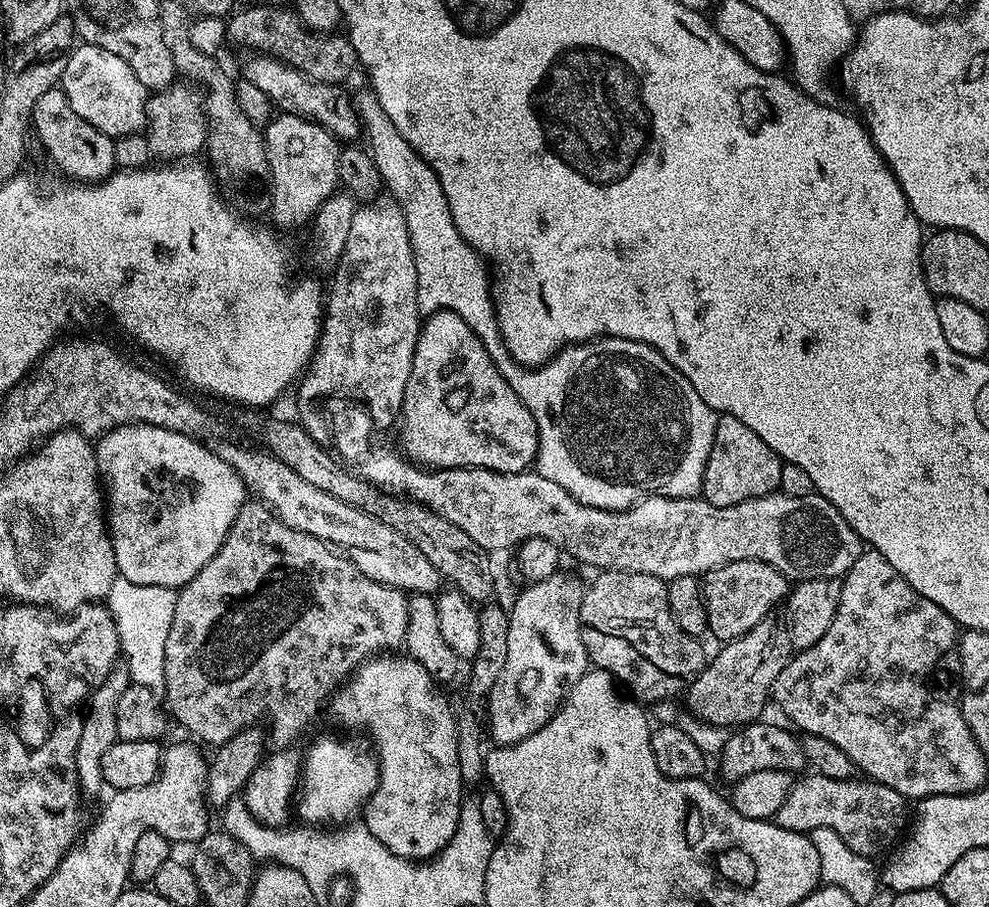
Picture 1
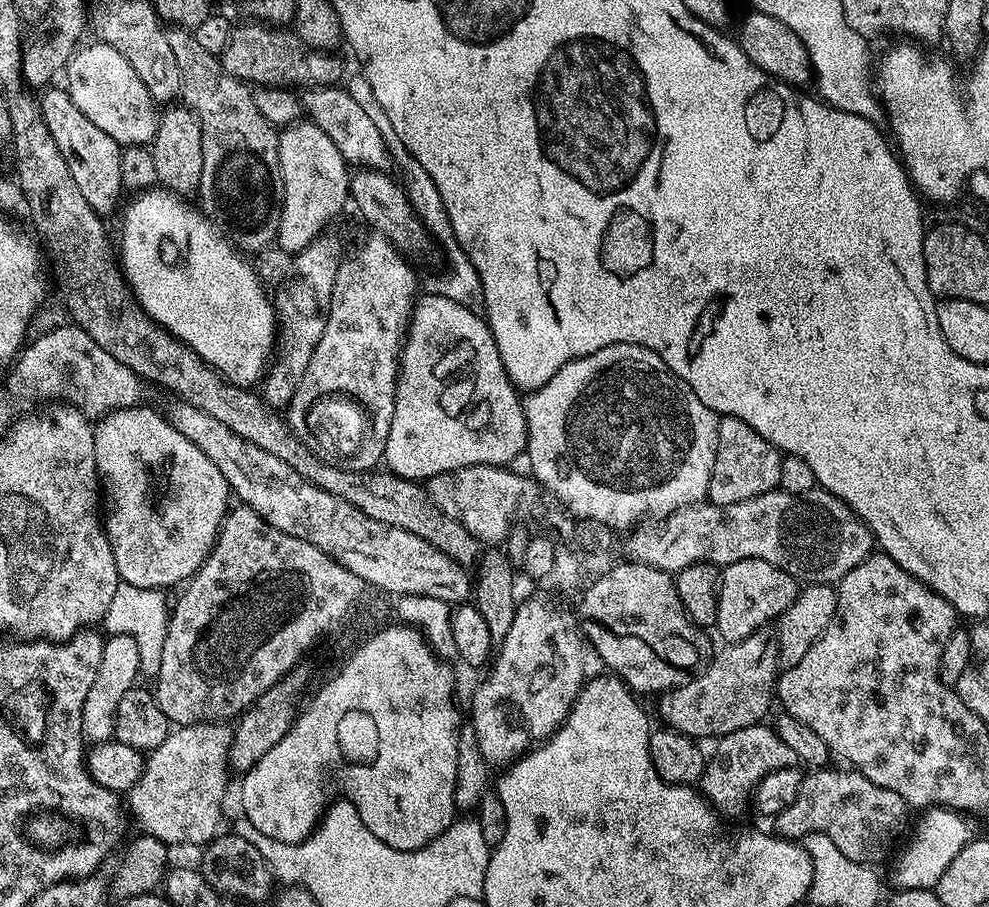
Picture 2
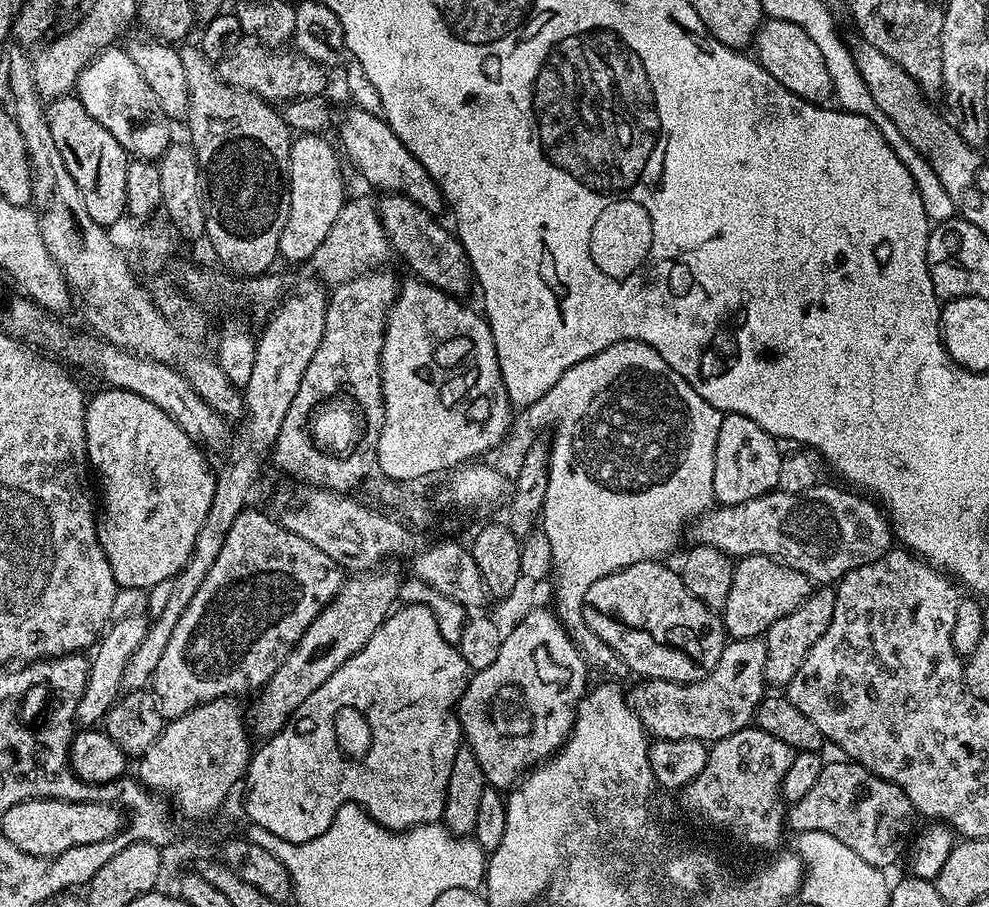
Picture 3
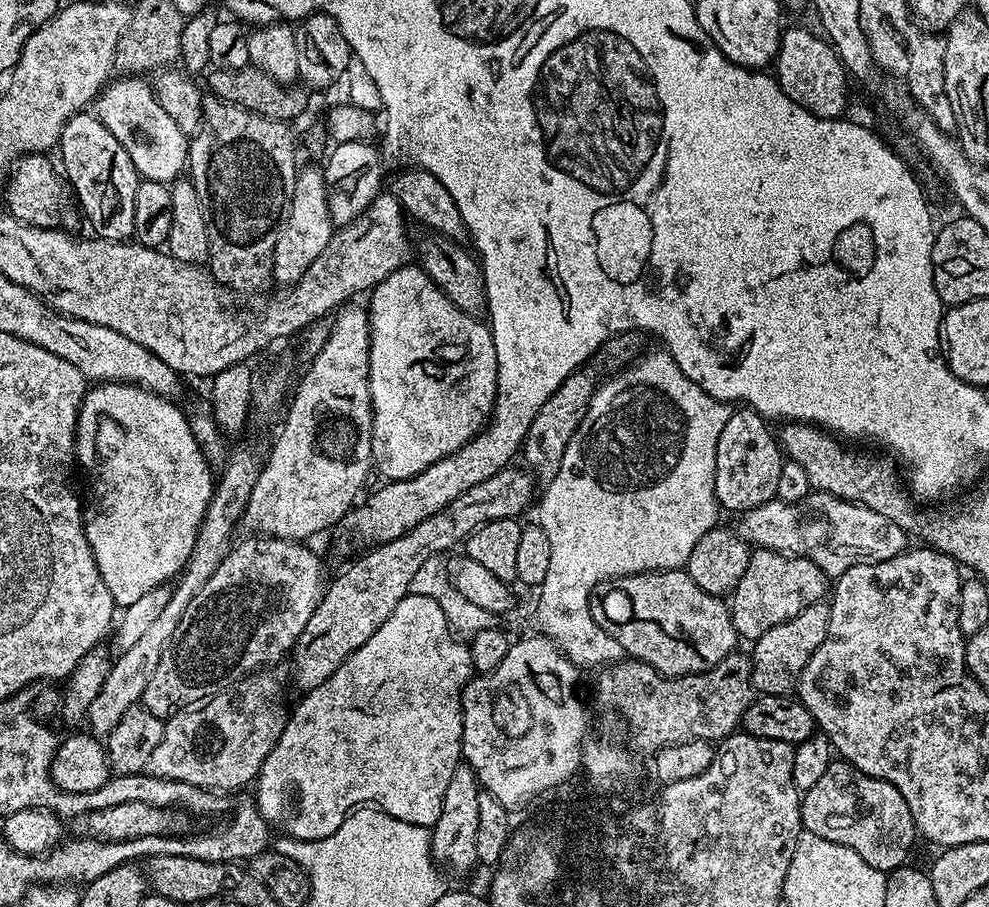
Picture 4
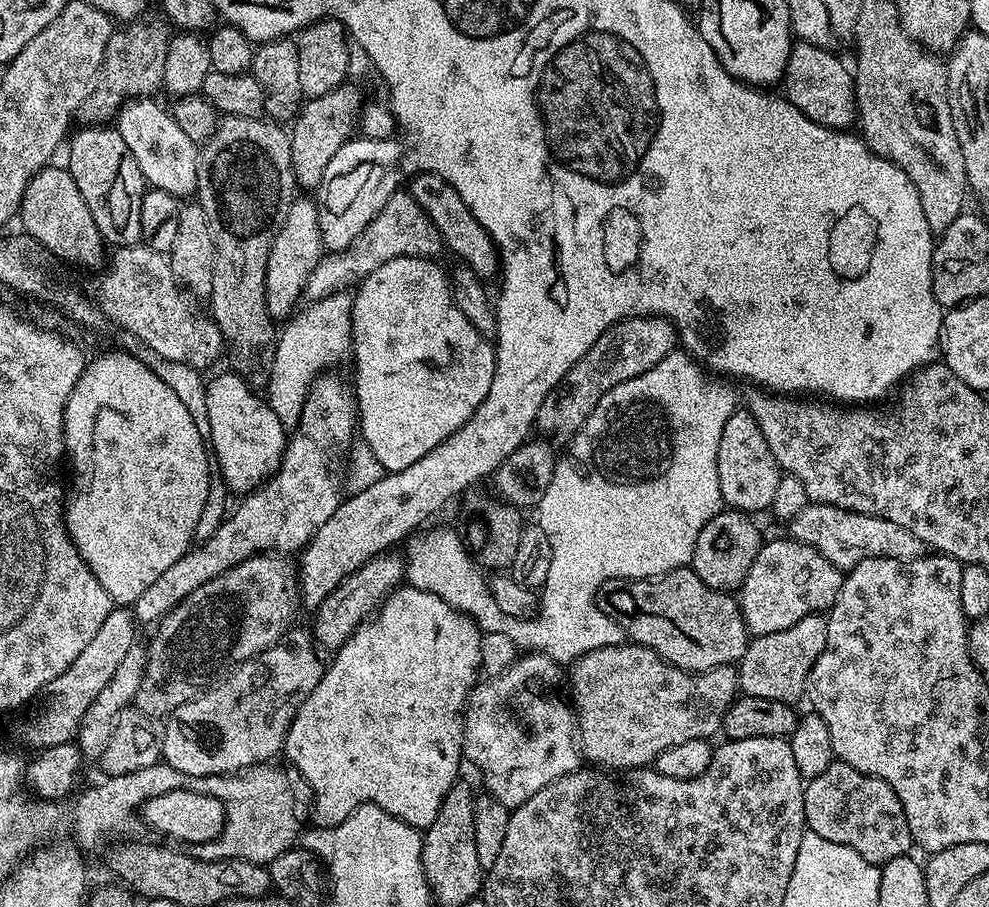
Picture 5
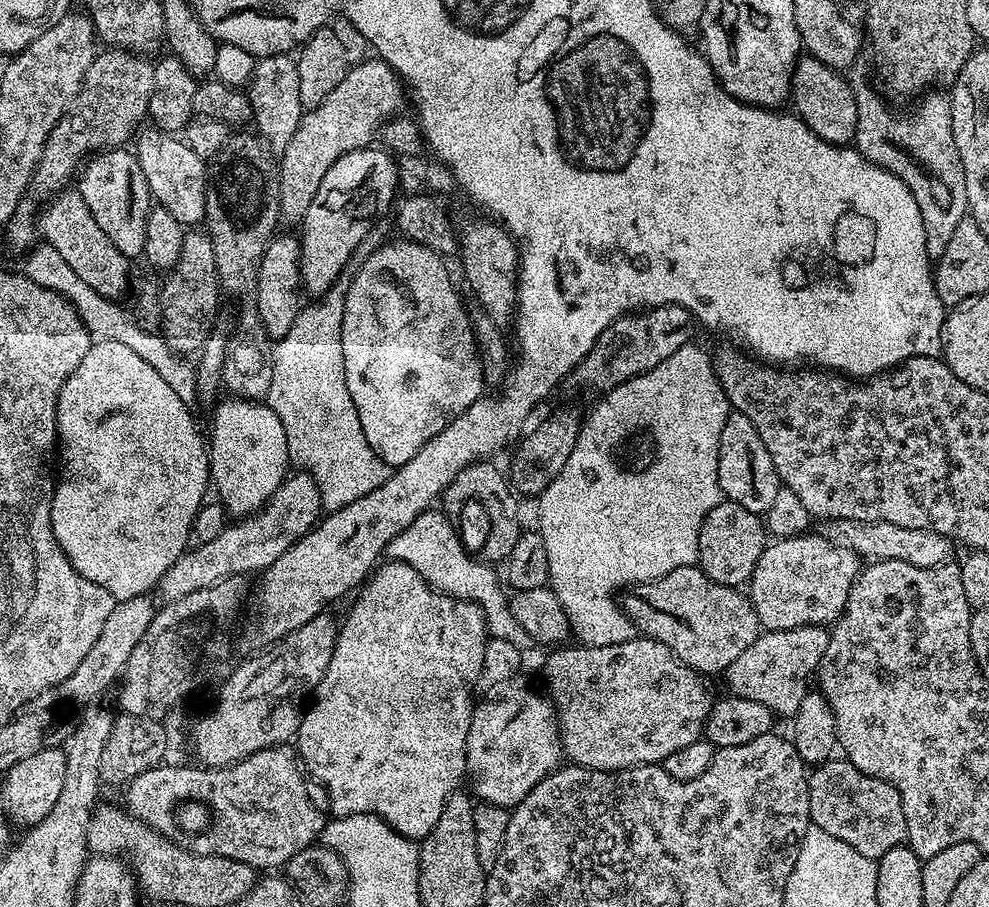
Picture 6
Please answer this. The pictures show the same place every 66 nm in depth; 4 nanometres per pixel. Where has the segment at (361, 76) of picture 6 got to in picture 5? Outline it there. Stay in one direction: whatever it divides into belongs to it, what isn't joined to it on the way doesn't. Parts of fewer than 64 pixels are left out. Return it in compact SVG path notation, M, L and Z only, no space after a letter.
M341 86L332 92L311 97L296 113L290 128L291 162L296 183L301 189L319 189L330 158L338 154L338 150L350 139L357 127L362 107L360 92L348 87Z

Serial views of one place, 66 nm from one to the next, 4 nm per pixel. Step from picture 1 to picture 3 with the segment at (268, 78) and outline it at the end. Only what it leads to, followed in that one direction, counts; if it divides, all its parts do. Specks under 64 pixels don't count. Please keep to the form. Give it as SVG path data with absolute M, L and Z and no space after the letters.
M355 106L339 117L336 131L340 136L340 142L347 156L356 164L363 178L372 186L380 189L380 192L401 193L422 209L433 214L440 213L446 201L441 194L440 187L429 176L429 172L404 146L391 125L377 113L368 112L364 108Z

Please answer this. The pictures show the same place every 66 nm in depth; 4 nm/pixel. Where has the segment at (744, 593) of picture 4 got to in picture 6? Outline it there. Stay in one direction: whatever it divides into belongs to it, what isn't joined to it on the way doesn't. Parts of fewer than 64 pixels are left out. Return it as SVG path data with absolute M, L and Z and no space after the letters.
M827 535L773 539L764 549L746 592L760 619L761 629L777 632L798 626L831 626L844 613L850 590L862 571L861 557L830 542Z

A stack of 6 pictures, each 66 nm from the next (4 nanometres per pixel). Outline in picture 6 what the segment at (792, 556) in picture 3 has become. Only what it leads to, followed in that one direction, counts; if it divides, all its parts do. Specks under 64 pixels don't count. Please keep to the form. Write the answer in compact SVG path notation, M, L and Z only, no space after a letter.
M834 520L827 525L826 535L830 542L849 548L868 562L897 560L910 562L910 566L937 568L953 563L954 542L934 530L910 530L910 526L894 526L894 522L858 522L857 520Z

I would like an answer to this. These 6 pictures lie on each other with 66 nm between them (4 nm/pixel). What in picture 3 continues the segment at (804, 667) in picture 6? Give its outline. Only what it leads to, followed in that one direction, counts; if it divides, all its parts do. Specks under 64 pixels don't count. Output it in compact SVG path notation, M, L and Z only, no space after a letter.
M832 586L817 587L786 618L778 618L774 626L770 626L766 635L763 637L766 646L766 666L764 667L764 678L773 689L787 689L788 684L798 674L798 666L806 662L806 654L810 654L810 646L826 634L826 626L830 626L830 618L834 618L834 602L836 601L836 590Z

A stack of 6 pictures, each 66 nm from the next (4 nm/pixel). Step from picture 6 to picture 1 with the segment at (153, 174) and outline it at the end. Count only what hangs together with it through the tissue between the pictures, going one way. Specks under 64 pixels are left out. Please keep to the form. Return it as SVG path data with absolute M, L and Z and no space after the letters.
M91 46L73 47L64 60L62 87L74 114L78 114L78 118L86 118L86 122L102 130L102 134L119 138L145 131L149 89L138 82L138 74L134 74L134 70L130 70L128 63L118 58L118 54Z

